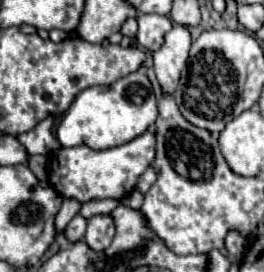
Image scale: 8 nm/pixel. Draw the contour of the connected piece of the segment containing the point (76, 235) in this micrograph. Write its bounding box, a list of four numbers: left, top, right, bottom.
[66,213,86,243]

